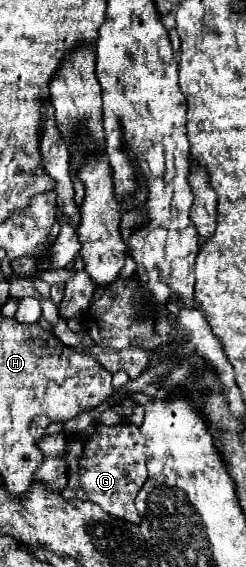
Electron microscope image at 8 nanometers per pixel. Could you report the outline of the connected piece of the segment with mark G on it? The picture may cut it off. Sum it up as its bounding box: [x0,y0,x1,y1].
[38,425,148,525]

